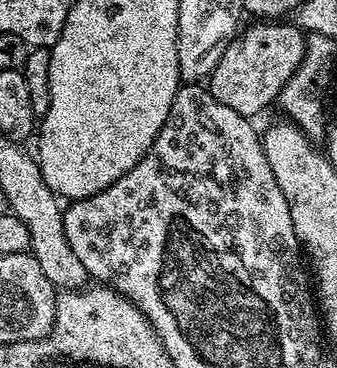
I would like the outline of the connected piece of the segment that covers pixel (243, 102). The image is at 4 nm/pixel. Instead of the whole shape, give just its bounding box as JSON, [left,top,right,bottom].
[208,22,306,118]

